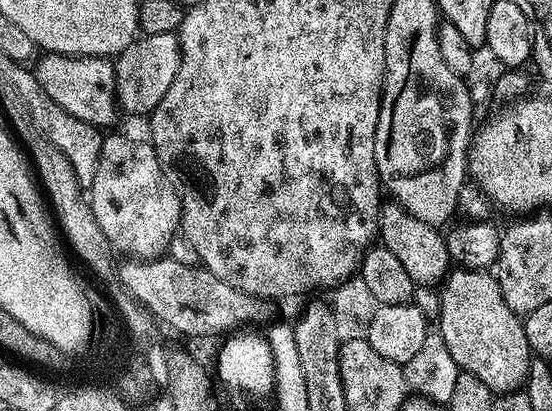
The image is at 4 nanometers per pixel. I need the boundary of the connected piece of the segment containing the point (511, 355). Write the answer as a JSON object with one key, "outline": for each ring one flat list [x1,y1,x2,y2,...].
{"outline":[[454,269,452,273,446,277,443,285,439,290,441,296,441,321,439,323,439,333,441,338,446,342,447,351,451,352,454,357,455,364,460,367,464,373,471,376,479,376,479,380,483,380,483,384,487,384,487,388,493,390,494,395,509,394,512,390,522,389,526,385,526,378,529,372,529,364,531,361,531,351,527,344,527,336,525,335,524,321,511,308,507,308,507,300,503,300,503,292,499,292,499,284,496,277,492,273,483,270,462,270]]}

